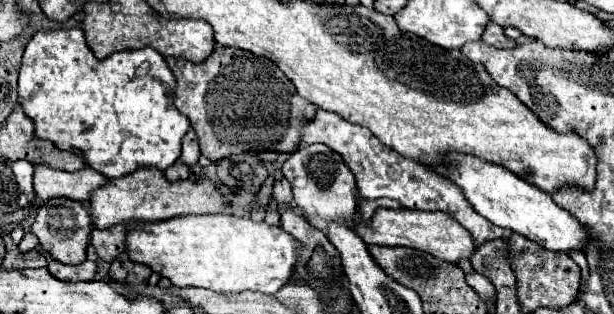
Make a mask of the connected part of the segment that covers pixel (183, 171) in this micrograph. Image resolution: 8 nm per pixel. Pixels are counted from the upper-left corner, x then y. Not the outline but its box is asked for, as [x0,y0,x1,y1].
[165,160,189,182]

